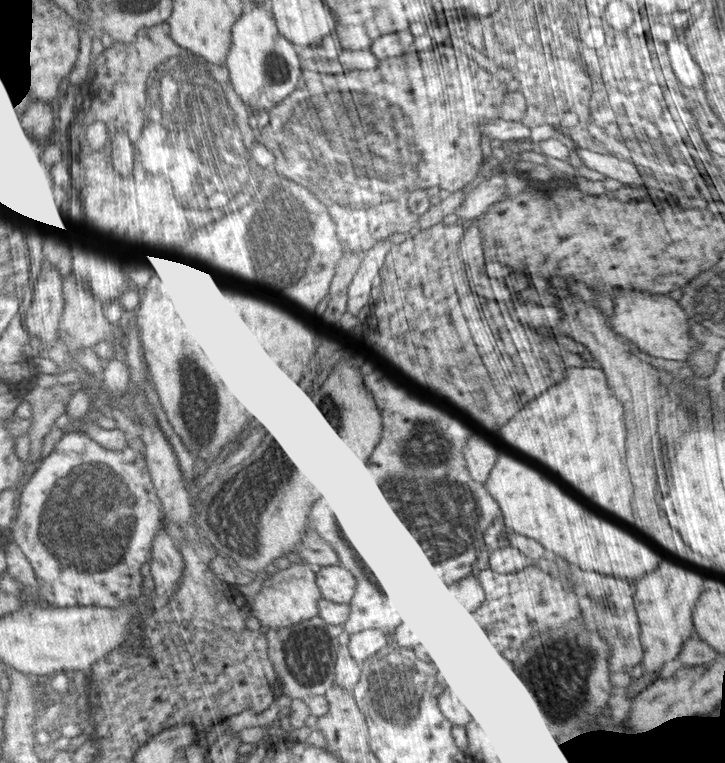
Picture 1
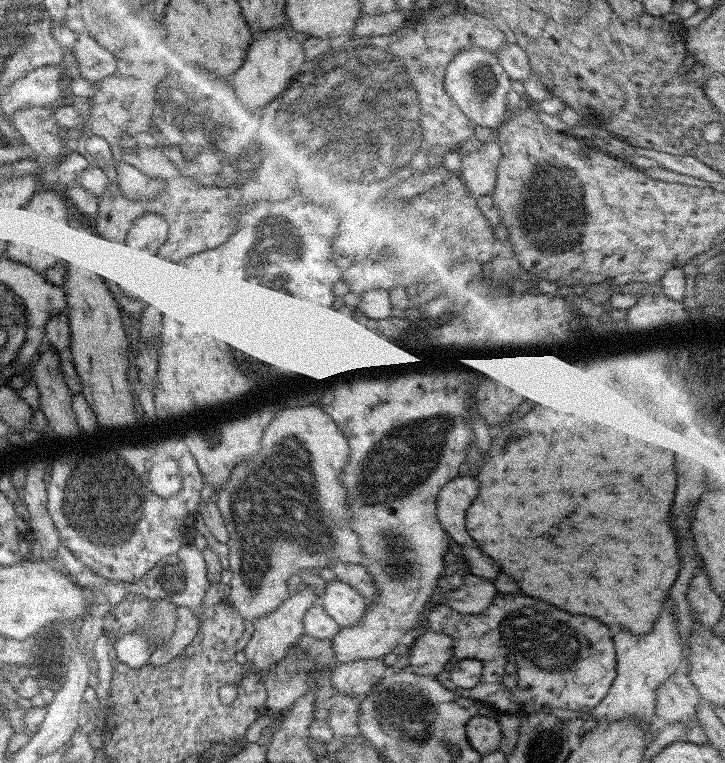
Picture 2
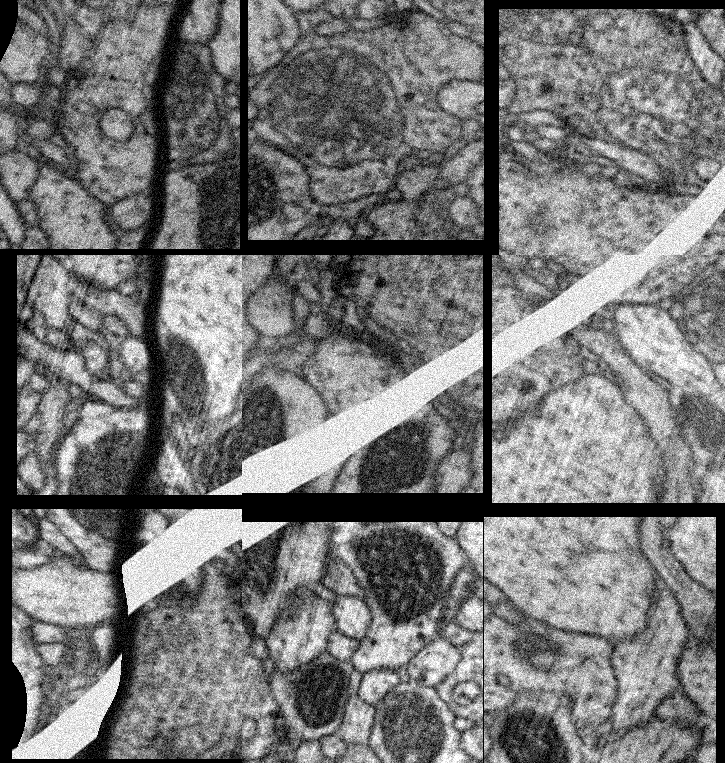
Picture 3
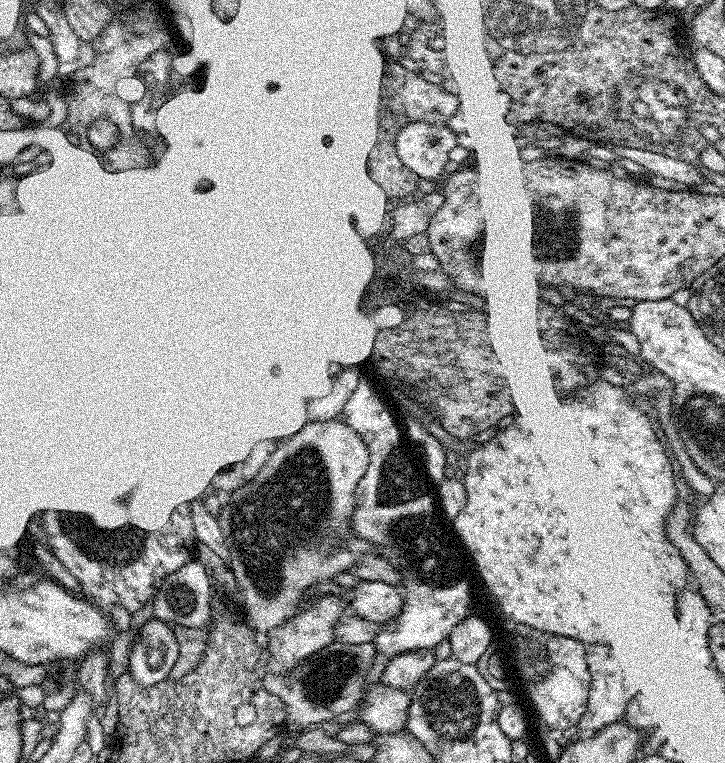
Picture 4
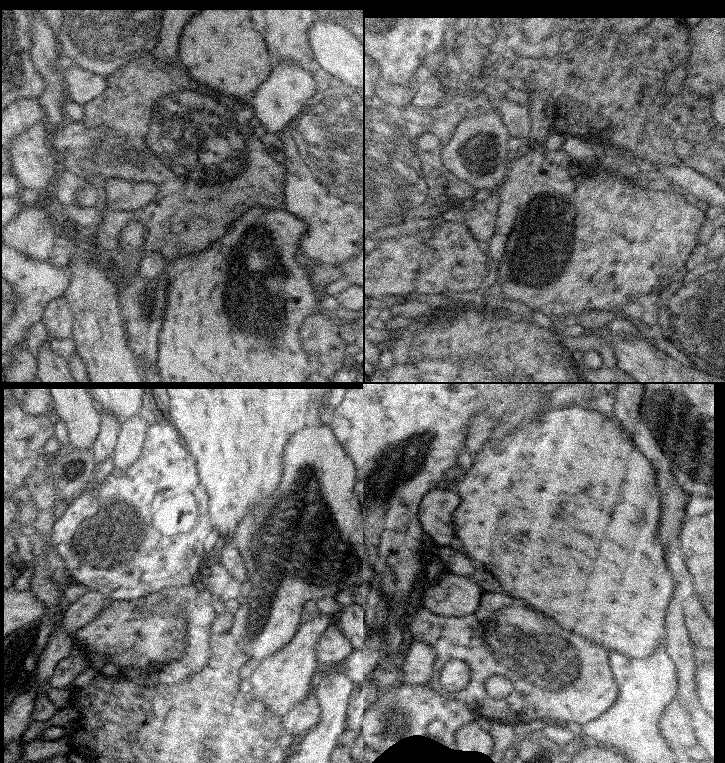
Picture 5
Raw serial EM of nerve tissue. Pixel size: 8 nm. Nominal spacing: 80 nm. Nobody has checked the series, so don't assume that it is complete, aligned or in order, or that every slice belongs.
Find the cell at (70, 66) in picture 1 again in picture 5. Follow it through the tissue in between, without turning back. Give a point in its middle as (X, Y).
(12, 122)

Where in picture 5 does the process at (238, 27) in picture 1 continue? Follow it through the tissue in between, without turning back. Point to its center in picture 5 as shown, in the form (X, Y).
(282, 99)

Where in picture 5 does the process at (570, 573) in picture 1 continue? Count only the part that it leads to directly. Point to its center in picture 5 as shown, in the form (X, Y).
(554, 674)

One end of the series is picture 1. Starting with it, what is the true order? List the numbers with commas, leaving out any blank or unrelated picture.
1, 3, 4, 2, 5

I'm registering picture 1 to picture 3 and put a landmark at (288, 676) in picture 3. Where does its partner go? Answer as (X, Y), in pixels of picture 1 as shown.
(281, 642)

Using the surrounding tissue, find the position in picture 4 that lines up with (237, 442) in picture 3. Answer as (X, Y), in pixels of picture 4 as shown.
(259, 496)

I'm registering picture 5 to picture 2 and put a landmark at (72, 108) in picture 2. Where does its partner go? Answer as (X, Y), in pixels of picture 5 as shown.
(57, 129)

